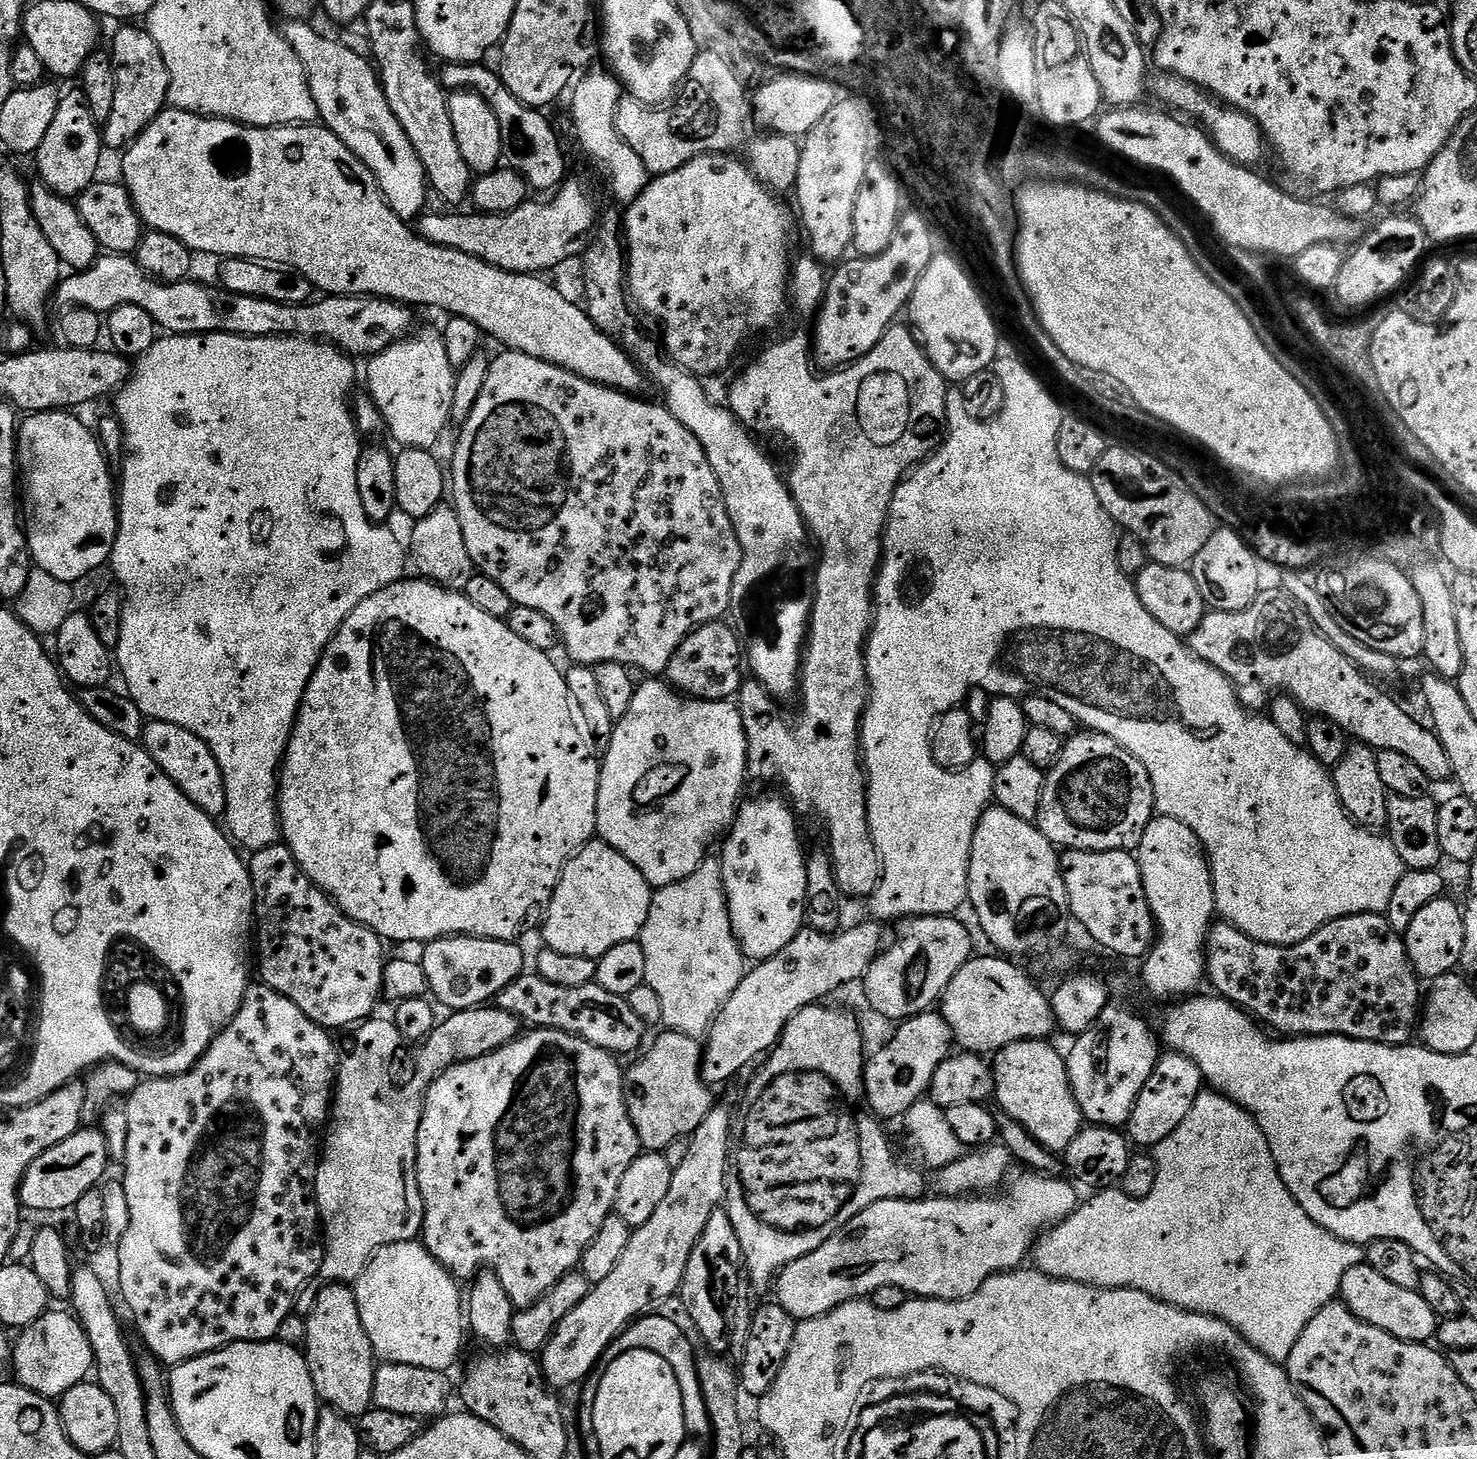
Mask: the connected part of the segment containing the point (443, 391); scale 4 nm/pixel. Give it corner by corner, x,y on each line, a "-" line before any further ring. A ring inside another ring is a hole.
439,331
418,332
390,345
385,352
380,352
379,355
367,361
369,388
367,391
376,401
381,414
384,415
385,425
396,432
408,432
407,447
432,450
439,442
444,427
449,427
452,418
457,369
452,368
450,358
446,358
444,338

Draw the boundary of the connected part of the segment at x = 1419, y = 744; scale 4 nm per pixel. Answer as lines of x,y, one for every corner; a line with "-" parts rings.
1264,590
1246,610
1209,611
1202,618
1198,630
1194,630
1191,636
1187,637
1186,643
1193,654
1217,668
1232,683
1237,698
1245,708
1267,709
1275,697
1283,694
1296,700
1305,713
1325,716
1338,722
1338,726
1342,726
1342,730
1347,732
1353,741
1368,744
1377,752
1394,750
1412,759
1430,782
1452,780
1450,757
1446,755
1446,749
1442,747
1435,731
1428,726
1423,728
1398,701
1391,700
1382,689
1375,688
1380,686
1373,683
1360,669
1355,668
1350,658
1342,654
1342,650
1330,646
1325,636
1313,630
1307,614
1293,597
1291,600
1280,592

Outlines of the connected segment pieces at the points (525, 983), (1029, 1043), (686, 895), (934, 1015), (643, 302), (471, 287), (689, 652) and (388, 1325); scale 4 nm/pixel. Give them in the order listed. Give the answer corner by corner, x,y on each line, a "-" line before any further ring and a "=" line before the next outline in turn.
521,974
517,980
510,982
510,986
506,986
506,990
496,995
494,1004
519,1020
521,1025
549,1028
577,1036
590,1042
590,1046
598,1046
617,1058
624,1058
627,1052
639,1053
646,1032
646,1025
638,1014
634,1014
634,1010
630,1010
627,998
610,994
610,990
602,990
602,986
595,982
563,988
554,986
554,982
546,982
546,978
541,976
=
1023,1040
995,1053
994,1100
1000,1103
1003,1115
1021,1124
1043,1148
1063,1154
1066,1146
1078,1138
1086,1121
1072,1093
1067,1059
1050,1045
1048,1040
=
719,859
703,860
698,870
690,874
690,878
682,878
682,882
655,889
650,902
650,914
646,914
646,926
642,926
638,939
642,954
646,954
644,983
654,990
654,994
658,994
662,1005
663,1027
687,1036
707,1037
708,1029
716,1021
716,1016
730,994
738,990
746,971
746,957
740,943
736,941
730,922
=
929,1010
912,1016
897,1028
900,1029
896,1037
873,1056
871,1053
864,1065
864,1099
867,1107
873,1116
885,1121
895,1116
896,1119
904,1117
910,1106
925,1099
934,1070
938,1070
940,1063
948,1059
954,1048
950,1026
939,1011
=
698,154
686,166
674,170
670,174
649,179
646,190
638,199
627,205
622,216
622,240
626,245
626,291
631,303
641,308
652,320
660,323
664,331
662,348
669,360
685,372
697,378
716,376
724,372
736,360
740,347
751,336
760,336
763,332
772,332
784,320
788,308
790,312
790,273
794,267
792,256
792,239
798,236
798,220
793,209
783,204
781,197
774,194
773,189
762,183
743,159
735,160
732,154
=
171,106
165,107
164,111
160,113
160,116
158,118
154,118
154,122
150,122
150,126
147,130
143,132
140,137
135,140
133,144
128,145
126,151
123,153
124,156
124,177
122,177
122,183
125,188
128,189
129,194
132,196
132,201
134,202
134,206
138,210
138,214
140,215
141,221
151,231
153,232
161,232
162,234
170,234
174,238
178,238
178,242
182,242
186,247
192,249
193,253
200,254
200,252
205,252
208,256
220,256
219,258
246,258
247,260
268,260
272,264
281,264
282,266
286,266
287,268
294,269
298,274
302,274
306,277
306,279
311,282
313,289
319,290
321,288
321,293
327,294
329,296
366,296
369,298
379,298
382,300
394,300
398,304
403,304
405,306
417,306
416,304
421,304
424,308
441,308
442,311
448,312
447,315
449,317
453,316
461,316
462,318
466,318
470,322
474,322
474,326
478,326
481,330
481,333
485,337
493,336
494,339
497,340
498,343
504,344
500,345
503,346
507,351
510,352
521,352
522,354
530,354
530,358
538,358
542,362
550,362
554,366
558,366
559,368
565,368
568,372
573,372
574,374
578,374
582,378
586,378
590,382
594,382
595,384
601,384
602,386
606,386
607,388
612,388
615,390
615,392
627,392
629,394
640,394
643,392
640,392
644,388
644,384
646,385
646,377
643,372
641,372
640,367
636,365
636,361
632,360
628,357
627,352
624,351
623,348
620,347
619,343
617,341
613,340
612,337
608,336
603,332
602,330
598,330
598,326
594,321
589,318
587,311
583,307
580,308
578,305
575,304
572,300
567,300
566,297
563,296
562,293
559,292
558,289
555,288
552,284
547,284
547,279
541,278
539,275
536,274
525,274
523,272
507,272
506,270
502,270
501,268
495,268
492,264
487,264
484,260
479,260
478,258
474,258
470,254
466,254
465,252
459,252
458,250
454,250
453,248
442,248
438,247
436,244
429,243
428,240
425,240
421,238
415,231
412,232
409,227
409,225
402,219
398,218
398,214
394,214
394,210
391,208
391,206
388,205
386,202
386,198
382,194
382,190
378,186
378,182
374,178
374,174
367,168
365,164
361,162
358,157
353,154
352,151
349,150
349,148
342,143
338,137
333,134
329,130
329,128
325,128
323,126
281,126
279,128
252,128
249,126
249,124
237,124
234,120
221,120
219,118
213,118
210,116
195,116
193,112
187,112
186,110
182,110
181,108
173,108
=
724,623
701,624
684,639
682,646
678,646
666,673
667,683
677,692
693,700
732,700
739,693
740,685
746,679
746,656
742,651
741,637
739,640
735,630
=
407,1240
406,1242
398,1242
397,1244
386,1246
382,1250
378,1250
376,1257
369,1262
366,1270
356,1279
354,1285
356,1301
358,1302
358,1314
362,1318
362,1326
366,1330
366,1334
370,1338
370,1346
372,1347
373,1353
386,1364
422,1366
426,1370
438,1370
439,1372
447,1373
449,1371
448,1367
460,1356
460,1347
464,1344
464,1332
466,1336
466,1308
462,1303
462,1292
460,1296
459,1287
461,1288
461,1285
458,1283
456,1277
453,1276
447,1268
443,1268
443,1266
431,1256
423,1243
417,1242
416,1240

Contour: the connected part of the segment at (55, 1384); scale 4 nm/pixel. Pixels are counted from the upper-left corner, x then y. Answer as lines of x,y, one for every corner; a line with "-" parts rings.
49,1310
29,1328
23,1329
14,1340
11,1371
16,1371
15,1383
21,1384
40,1396
59,1398
74,1386
85,1383
94,1368
92,1347
82,1330
80,1321
71,1311

